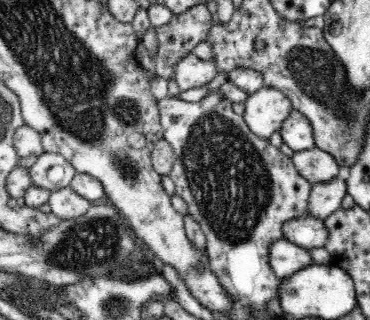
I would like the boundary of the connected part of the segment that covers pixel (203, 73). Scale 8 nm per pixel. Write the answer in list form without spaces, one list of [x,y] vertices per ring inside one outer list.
[[[193,50],[173,68],[173,78],[181,91],[208,85],[219,73],[213,61],[201,60]]]

